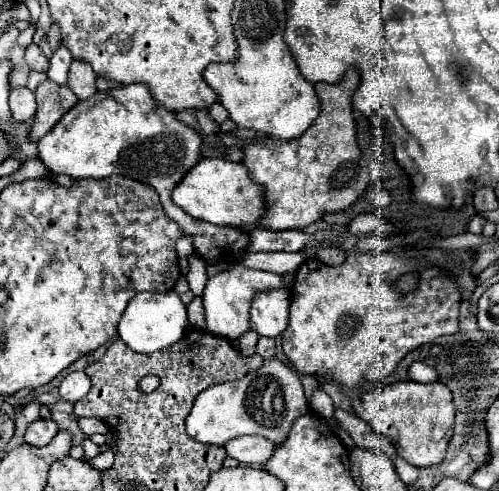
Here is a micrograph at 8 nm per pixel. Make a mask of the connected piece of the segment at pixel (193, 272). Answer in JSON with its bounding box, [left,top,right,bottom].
[186,255,207,297]

